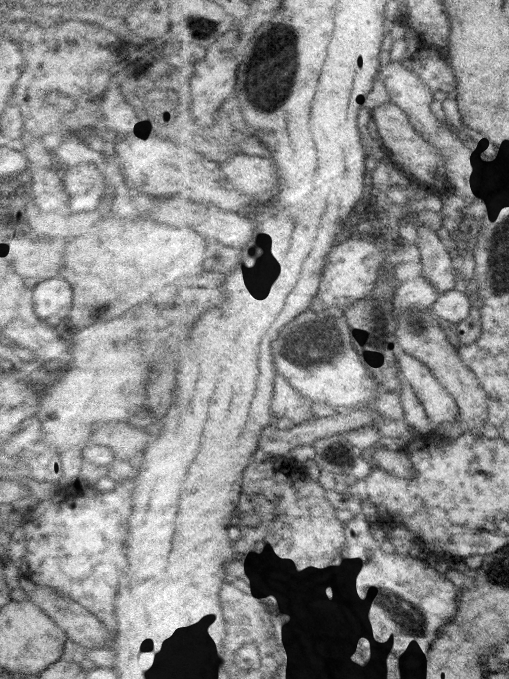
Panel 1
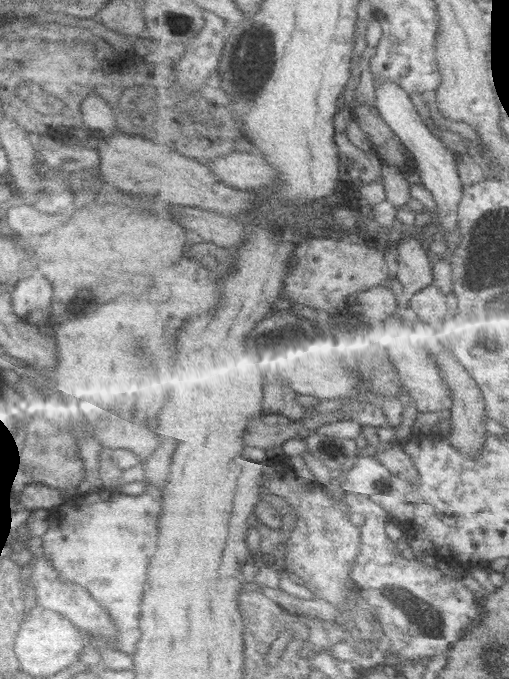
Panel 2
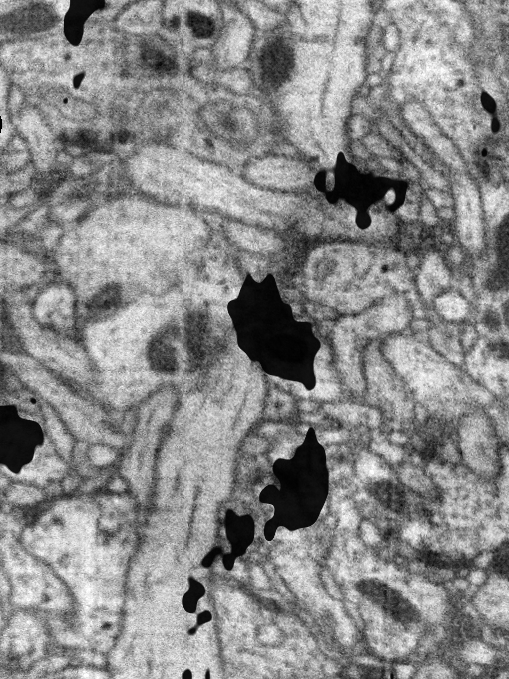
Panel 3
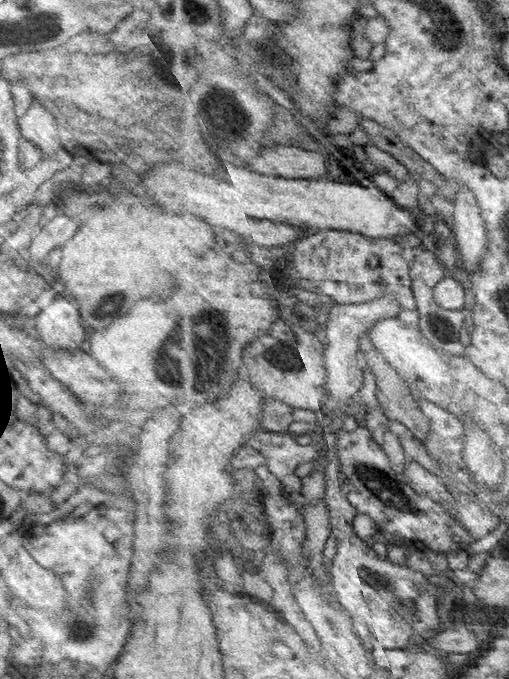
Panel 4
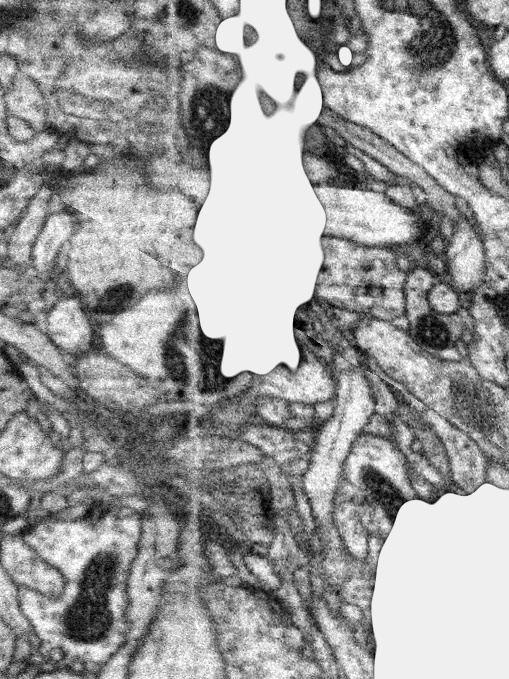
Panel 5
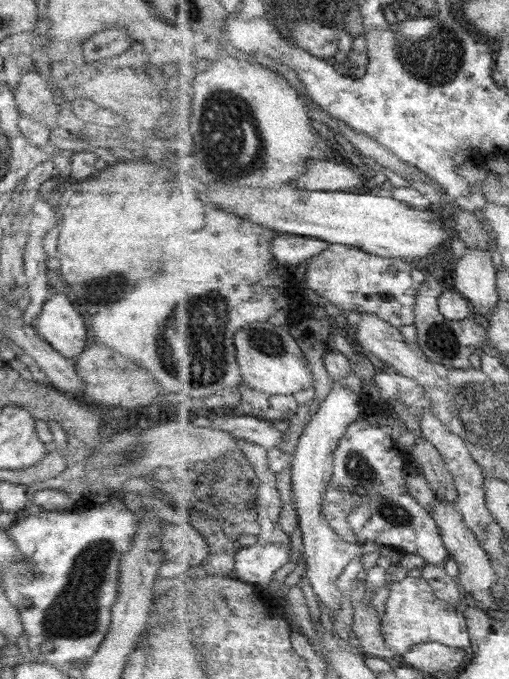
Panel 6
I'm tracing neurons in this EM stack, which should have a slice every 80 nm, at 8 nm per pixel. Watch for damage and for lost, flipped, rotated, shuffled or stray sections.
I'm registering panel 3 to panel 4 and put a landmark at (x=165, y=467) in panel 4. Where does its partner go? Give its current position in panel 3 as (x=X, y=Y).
(x=160, y=456)

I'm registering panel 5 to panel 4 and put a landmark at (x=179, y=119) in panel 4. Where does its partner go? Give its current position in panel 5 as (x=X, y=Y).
(x=163, y=101)

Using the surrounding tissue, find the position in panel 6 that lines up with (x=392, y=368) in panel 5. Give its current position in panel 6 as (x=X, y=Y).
(x=403, y=375)

